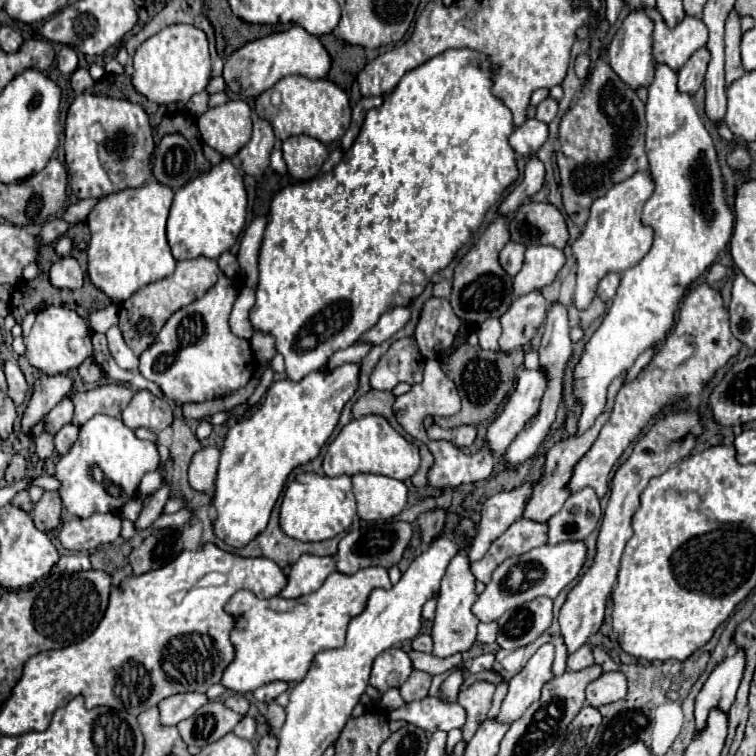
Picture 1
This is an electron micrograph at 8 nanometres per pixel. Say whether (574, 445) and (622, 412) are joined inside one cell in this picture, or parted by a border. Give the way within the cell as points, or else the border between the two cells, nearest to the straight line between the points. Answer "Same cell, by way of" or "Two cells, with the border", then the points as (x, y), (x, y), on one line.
Two cells, with the border (568, 484), (576, 462), (590, 450), (596, 438), (598, 438), (602, 426), (610, 418), (616, 394), (623, 384)

